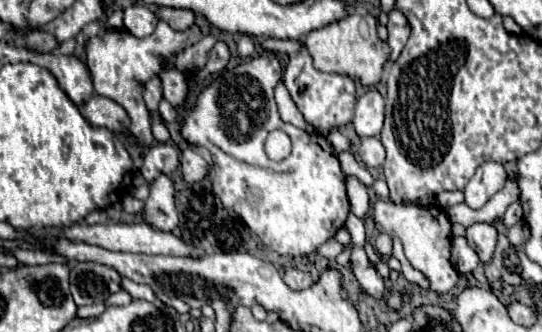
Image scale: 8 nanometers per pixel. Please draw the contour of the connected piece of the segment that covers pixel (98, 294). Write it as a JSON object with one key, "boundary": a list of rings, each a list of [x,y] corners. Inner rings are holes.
{"boundary":[[[83,262],[73,266],[71,294],[77,306],[105,302],[105,290],[107,298],[121,290],[121,274],[115,268],[97,262]]]}

